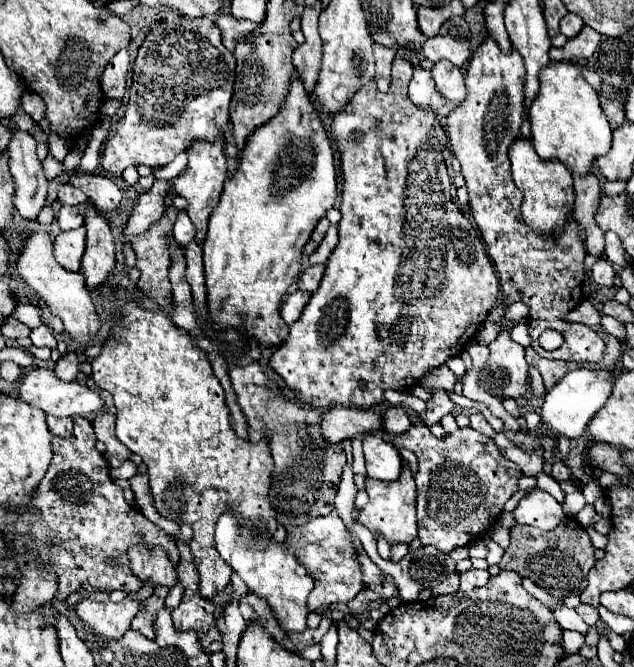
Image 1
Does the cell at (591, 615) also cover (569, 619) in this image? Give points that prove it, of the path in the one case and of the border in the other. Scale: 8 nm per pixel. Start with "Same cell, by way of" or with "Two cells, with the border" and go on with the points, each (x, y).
Two cells, with the border (575, 609), (577, 611), (577, 614), (579, 614), (579, 616), (581, 616), (581, 618), (583, 618), (583, 620), (590, 627)

